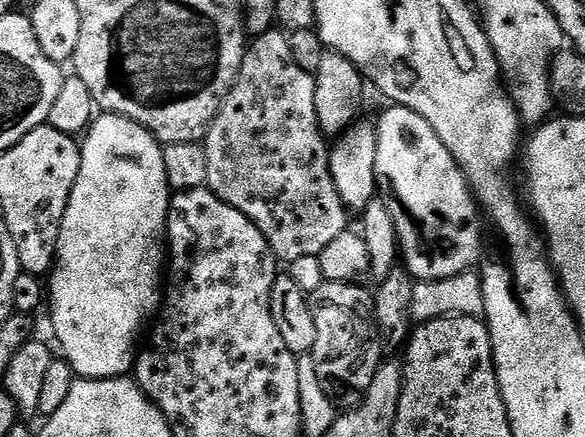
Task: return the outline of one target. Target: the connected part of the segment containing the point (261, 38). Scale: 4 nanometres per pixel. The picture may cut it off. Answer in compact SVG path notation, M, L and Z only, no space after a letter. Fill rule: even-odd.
M280 28L268 29L248 42L239 75L205 131L207 155L205 185L235 211L243 211L267 239L278 262L320 257L323 247L350 228L351 213L335 189L329 166L330 142L315 119L315 76L303 71Z

